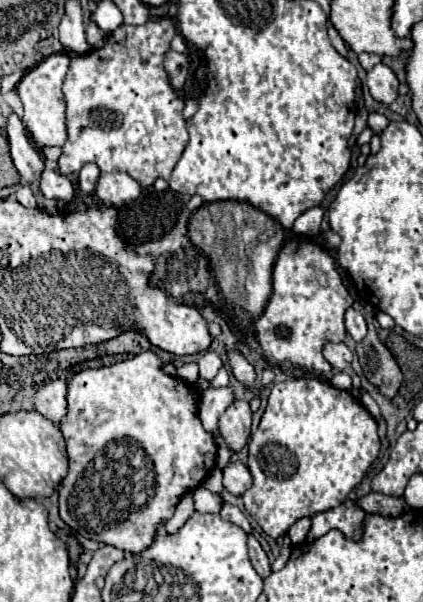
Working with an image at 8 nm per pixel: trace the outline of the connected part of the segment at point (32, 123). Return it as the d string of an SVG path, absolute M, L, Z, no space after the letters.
M62 52L62 54L48 56L48 58L44 58L44 62L30 68L24 74L24 78L20 80L20 84L16 86L16 92L24 104L22 122L38 148L64 146L64 142L66 142L66 102L64 102L64 94L62 94L62 84L64 84L68 66L70 66L68 54Z

